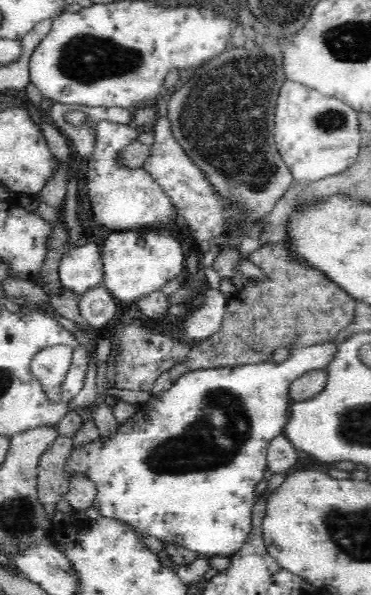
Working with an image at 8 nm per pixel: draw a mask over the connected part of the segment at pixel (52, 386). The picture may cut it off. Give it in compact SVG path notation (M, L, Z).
M58 345L38 350L31 360L32 375L41 383L50 402L61 398L61 386L72 362L72 348Z

